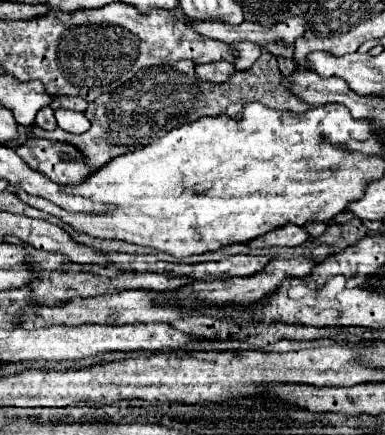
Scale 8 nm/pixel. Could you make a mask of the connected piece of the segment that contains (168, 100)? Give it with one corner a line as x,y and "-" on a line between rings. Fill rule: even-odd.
262,53
260,59
246,71
236,71
230,81
212,85
212,83
200,83
194,73
192,61
178,61
178,63
166,63
152,69
142,69
140,73
130,79
130,83
120,85
118,89
112,89
110,93
100,95
96,101
88,103
86,117
90,119
92,127
82,135
64,133
60,127
54,131
44,131
40,127
20,129
24,133
24,139
16,141
16,145
22,145
28,137
44,137
52,141
66,141
82,149
86,153
86,159
94,167
106,165
116,155
124,155
128,151
134,151
136,147
148,145
150,141
156,141
156,137
166,135
170,129
182,123
190,123
202,115
216,117
226,111
230,103
248,103
248,101
260,101
274,109
288,109
292,113
306,111
310,107
300,97
288,91
290,81
280,73
276,57
270,53

